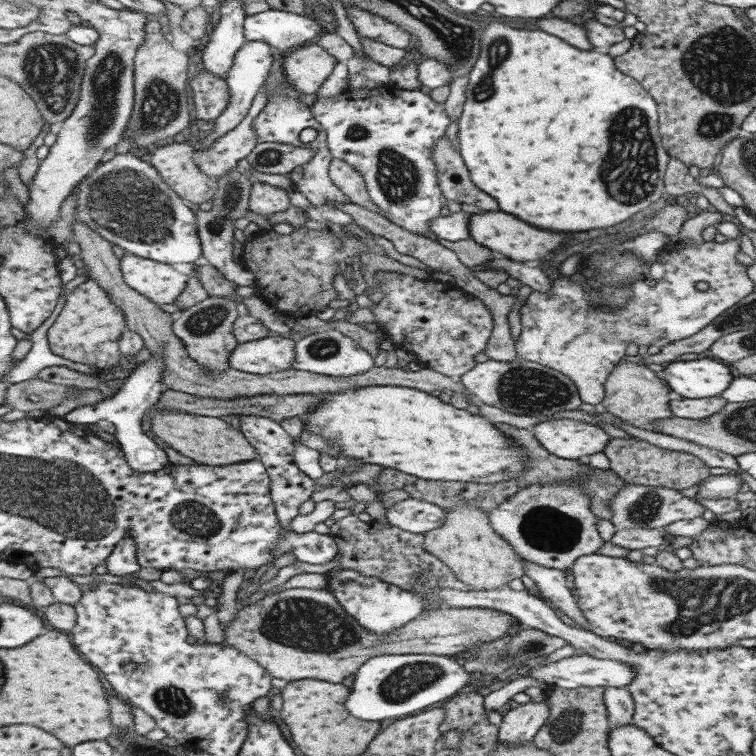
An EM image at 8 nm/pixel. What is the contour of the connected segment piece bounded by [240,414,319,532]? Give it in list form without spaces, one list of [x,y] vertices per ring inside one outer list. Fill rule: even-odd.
[[[243,414],[240,416],[240,429],[250,441],[250,444],[259,452],[259,459],[263,461],[271,475],[271,496],[275,503],[275,510],[278,512],[279,520],[283,528],[289,532],[293,530],[293,520],[301,514],[299,508],[313,496],[313,492],[319,489],[317,480],[309,478],[303,470],[295,464],[295,446],[293,438],[287,430],[279,425],[279,421],[259,416],[259,414]]]

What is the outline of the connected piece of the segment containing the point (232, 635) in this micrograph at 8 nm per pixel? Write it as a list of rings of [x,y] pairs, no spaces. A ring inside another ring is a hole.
[[[290,588],[240,607],[224,631],[224,644],[262,664],[273,678],[287,682],[303,678],[343,682],[375,656],[422,653],[460,658],[479,642],[497,641],[513,626],[523,628],[516,616],[501,610],[442,607],[435,612],[423,611],[417,619],[394,632],[375,634],[363,628],[327,588]]]

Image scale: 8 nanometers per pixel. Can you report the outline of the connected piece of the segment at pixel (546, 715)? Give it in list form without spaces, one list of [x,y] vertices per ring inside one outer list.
[[[548,699],[542,702],[529,702],[510,710],[503,718],[500,727],[500,742],[509,746],[523,746],[532,742],[543,724],[550,718],[551,708]]]

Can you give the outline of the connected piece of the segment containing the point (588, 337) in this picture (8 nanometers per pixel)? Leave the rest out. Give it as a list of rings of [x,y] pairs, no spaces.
[[[731,238],[722,244],[703,242],[696,245],[679,245],[679,247],[656,250],[656,262],[663,266],[663,276],[643,296],[635,296],[625,302],[619,310],[596,311],[596,306],[589,302],[589,294],[581,284],[575,284],[569,277],[555,276],[551,291],[532,290],[529,298],[519,312],[522,329],[516,349],[519,357],[539,364],[547,365],[571,377],[579,387],[584,402],[600,409],[603,400],[603,384],[614,370],[615,364],[622,360],[627,344],[651,346],[671,344],[681,338],[689,338],[699,329],[705,328],[716,316],[727,311],[733,304],[753,292],[753,281],[749,279],[745,266],[736,261],[738,242]]]

